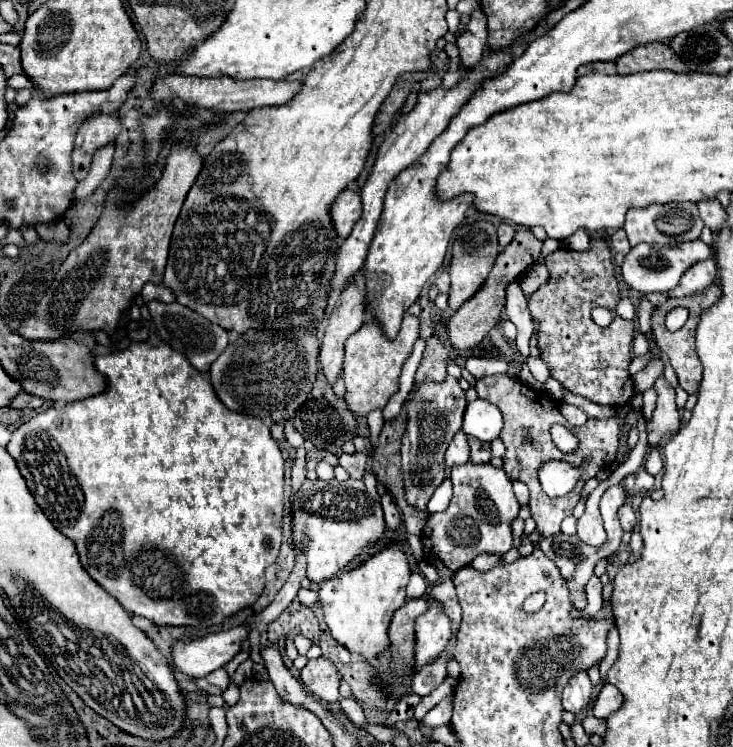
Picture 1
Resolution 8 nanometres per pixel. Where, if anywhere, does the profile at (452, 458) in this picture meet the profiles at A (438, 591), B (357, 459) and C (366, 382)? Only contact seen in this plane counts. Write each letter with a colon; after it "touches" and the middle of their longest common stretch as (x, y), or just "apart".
A: touches (458, 465)
B: apart
C: apart

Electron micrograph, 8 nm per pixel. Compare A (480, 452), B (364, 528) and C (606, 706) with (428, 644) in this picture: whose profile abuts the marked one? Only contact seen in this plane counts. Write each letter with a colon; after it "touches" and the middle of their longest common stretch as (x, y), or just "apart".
A: apart
B: apart
C: apart

